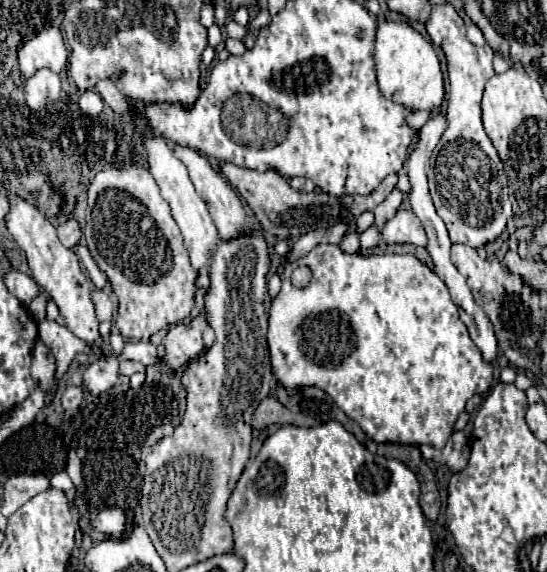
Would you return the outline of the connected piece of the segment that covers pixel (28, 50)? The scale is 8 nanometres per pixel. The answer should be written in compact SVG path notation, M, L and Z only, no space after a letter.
M47 26L19 50L21 78L27 80L39 68L61 72L67 66L67 58L69 50L61 26Z

